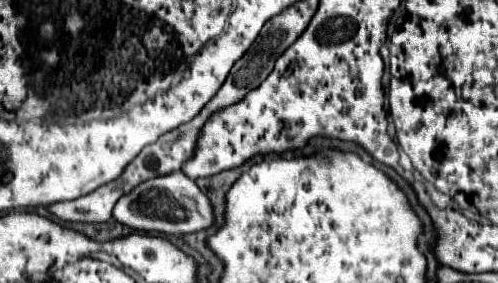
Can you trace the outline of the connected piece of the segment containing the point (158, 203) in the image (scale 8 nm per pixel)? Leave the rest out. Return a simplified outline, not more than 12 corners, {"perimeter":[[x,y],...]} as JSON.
{"perimeter":[[183,171],[139,183],[113,219],[183,235],[213,223],[209,199]]}

